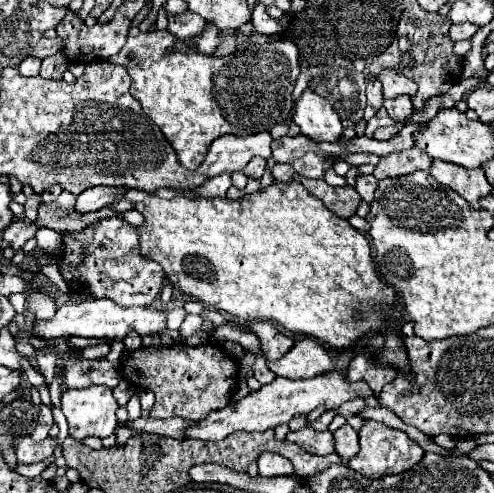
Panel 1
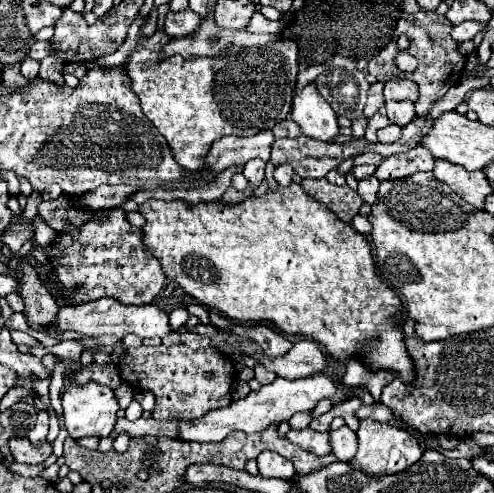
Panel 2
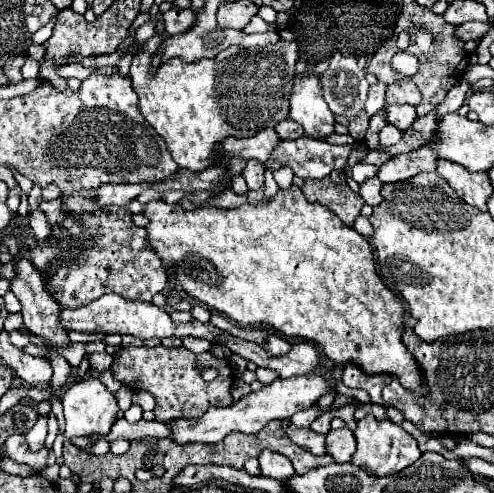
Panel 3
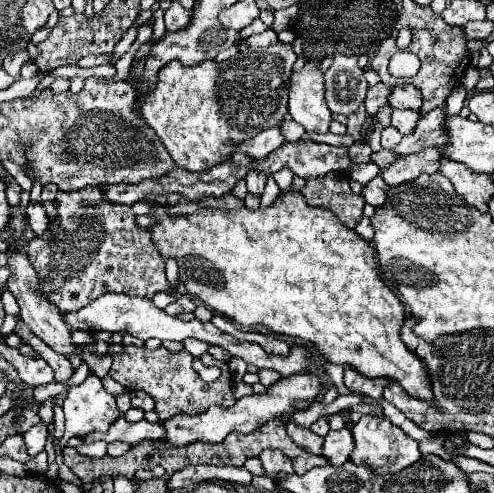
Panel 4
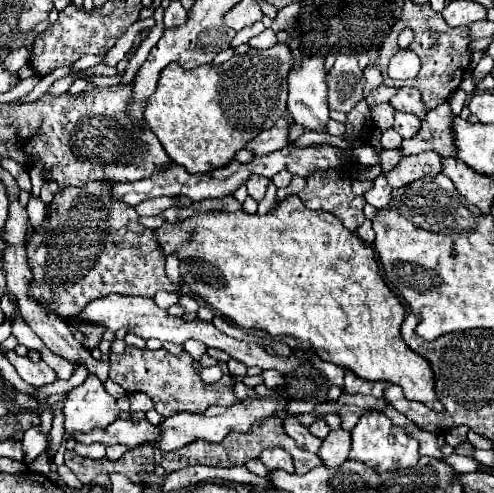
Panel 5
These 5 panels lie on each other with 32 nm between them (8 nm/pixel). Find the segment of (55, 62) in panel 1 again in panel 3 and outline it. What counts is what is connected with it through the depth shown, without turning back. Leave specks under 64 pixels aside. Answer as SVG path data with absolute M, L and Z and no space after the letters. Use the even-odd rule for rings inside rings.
M43 60L40 66L40 69L42 69L40 74L52 84L52 88L62 92L62 90L68 88L68 82L57 74L59 67L58 65L53 65L52 60Z

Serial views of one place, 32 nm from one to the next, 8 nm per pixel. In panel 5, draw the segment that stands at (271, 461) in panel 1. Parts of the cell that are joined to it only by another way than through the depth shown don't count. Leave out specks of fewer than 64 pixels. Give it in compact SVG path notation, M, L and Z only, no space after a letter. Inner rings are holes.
M268 448L262 452L260 460L266 464L268 470L286 470L286 472L294 472L294 464L292 464L292 456L282 450L282 448Z

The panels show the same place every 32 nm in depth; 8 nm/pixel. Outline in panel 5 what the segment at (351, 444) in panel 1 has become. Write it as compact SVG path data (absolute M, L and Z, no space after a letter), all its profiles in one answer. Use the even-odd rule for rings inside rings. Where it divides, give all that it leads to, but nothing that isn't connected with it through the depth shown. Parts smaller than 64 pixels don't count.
M332 430L322 442L322 446L318 450L318 458L322 460L322 464L326 468L336 468L344 462L344 458L348 458L350 444L352 444L352 440L348 440L346 430Z

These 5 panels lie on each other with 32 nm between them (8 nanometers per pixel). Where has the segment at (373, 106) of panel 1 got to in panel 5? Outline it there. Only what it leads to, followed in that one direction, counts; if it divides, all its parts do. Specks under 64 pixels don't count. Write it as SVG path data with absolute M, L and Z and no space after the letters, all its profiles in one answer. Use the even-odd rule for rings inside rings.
M380 86L380 88L376 88L368 98L366 98L366 102L368 102L368 106L372 108L372 106L376 106L376 104L382 104L382 102L388 102L392 96L396 96L396 88L388 88L388 86Z

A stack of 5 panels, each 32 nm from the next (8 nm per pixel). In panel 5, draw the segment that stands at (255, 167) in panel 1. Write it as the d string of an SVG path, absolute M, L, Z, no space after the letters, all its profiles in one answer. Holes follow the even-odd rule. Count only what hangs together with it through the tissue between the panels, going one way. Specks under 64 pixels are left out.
M252 176L252 178L246 182L246 188L248 188L248 194L250 194L256 202L260 202L260 200L264 198L264 194L266 194L268 184L270 184L268 178L264 178L264 176Z

